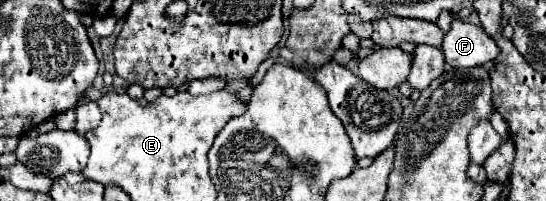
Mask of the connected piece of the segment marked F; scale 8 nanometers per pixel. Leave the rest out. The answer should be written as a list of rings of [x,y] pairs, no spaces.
[[[454,19],[442,39],[444,59],[452,67],[480,67],[494,61],[500,49],[482,27]]]

